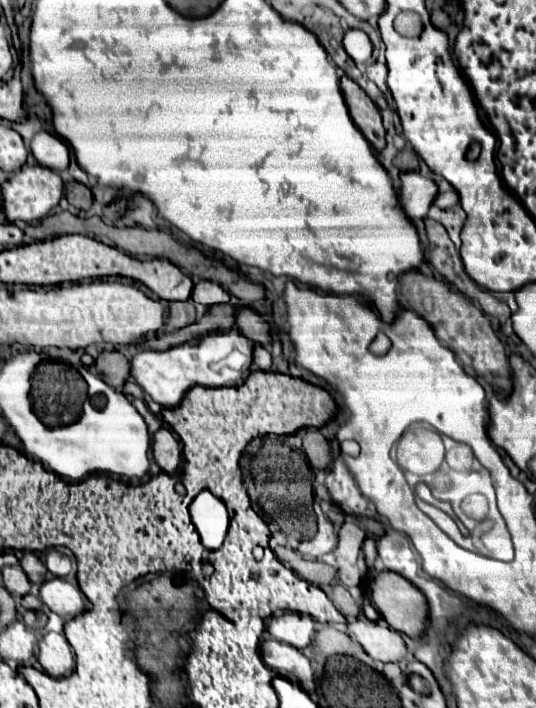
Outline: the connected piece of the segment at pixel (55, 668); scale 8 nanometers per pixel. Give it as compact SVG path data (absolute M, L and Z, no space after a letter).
M47 633L39 641L39 663L51 677L69 675L75 667L73 649L59 633Z

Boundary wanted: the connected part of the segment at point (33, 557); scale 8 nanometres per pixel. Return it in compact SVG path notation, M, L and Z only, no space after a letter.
M25 551L25 553L21 555L19 565L21 565L21 569L29 575L29 579L31 579L33 583L37 583L37 585L47 577L47 569L45 569L43 561L41 561L39 555L33 553L33 551Z

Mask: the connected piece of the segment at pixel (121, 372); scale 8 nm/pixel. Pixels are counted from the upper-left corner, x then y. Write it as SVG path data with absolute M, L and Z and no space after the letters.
M103 351L95 359L95 369L107 385L113 385L115 389L121 389L127 375L129 375L129 361L117 351Z

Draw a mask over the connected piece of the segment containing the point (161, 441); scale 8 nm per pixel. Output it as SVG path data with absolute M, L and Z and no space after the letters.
M161 427L153 433L153 459L165 473L175 473L181 467L181 443L175 439L175 435Z

